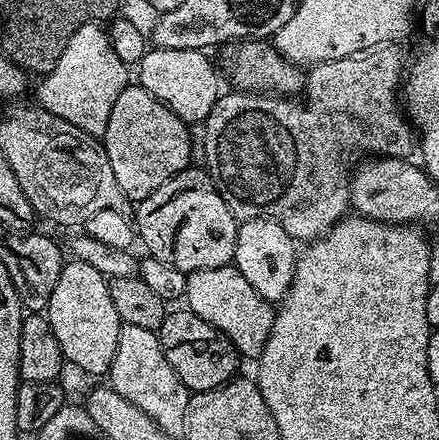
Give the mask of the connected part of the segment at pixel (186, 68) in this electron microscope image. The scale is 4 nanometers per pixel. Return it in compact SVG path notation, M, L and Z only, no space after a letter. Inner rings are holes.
M152 46L147 49L137 64L138 86L141 86L157 101L161 101L188 125L202 124L213 105L219 100L219 75L215 67L206 59L203 51L193 49L169 49Z

